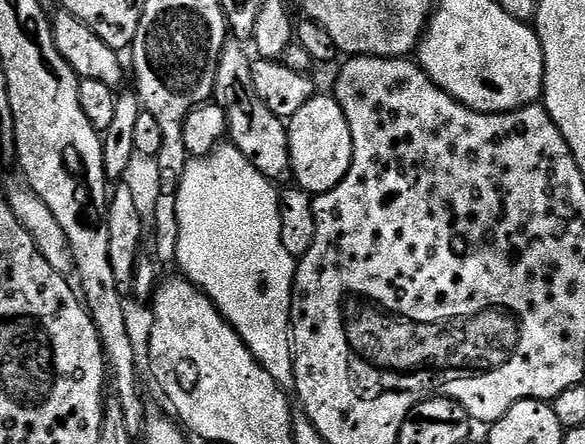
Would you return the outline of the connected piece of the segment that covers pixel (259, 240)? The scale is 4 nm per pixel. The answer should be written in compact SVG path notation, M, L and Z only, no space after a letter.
M222 143L205 157L194 157L181 176L181 191L179 194L179 212L181 214L181 243L179 246L180 272L197 288L202 289L213 301L222 317L228 321L235 332L241 336L243 343L252 351L253 357L263 366L282 387L293 384L293 343L291 340L291 314L293 311L293 275L295 258L283 247L283 239L279 239L279 189L274 182L269 181L253 164L233 146L232 143Z

